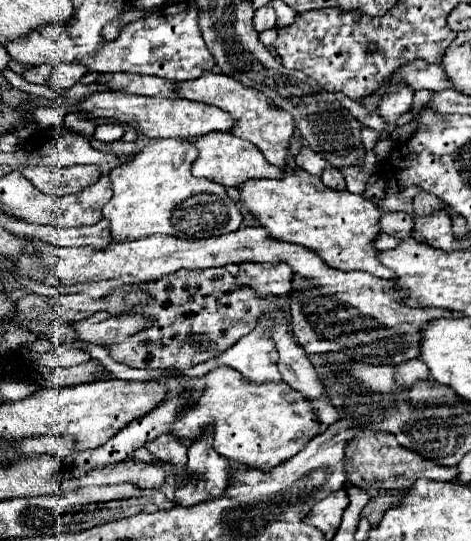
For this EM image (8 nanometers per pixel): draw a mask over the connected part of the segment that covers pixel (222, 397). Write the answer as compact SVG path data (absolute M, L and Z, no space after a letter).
M215 367L209 373L191 379L165 375L155 381L165 385L165 399L189 391L199 393L195 403L177 415L173 427L169 427L169 433L191 441L199 441L211 433L213 449L219 455L247 467L267 471L299 453L301 447L305 447L307 441L319 433L319 421L313 415L309 399L305 399L299 391L293 391L285 381L255 385L231 367Z

